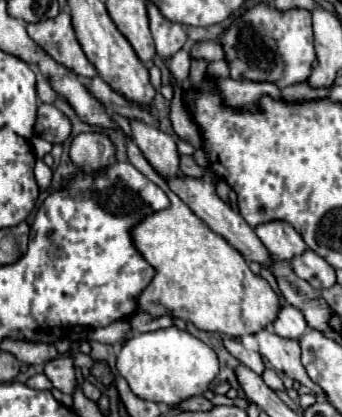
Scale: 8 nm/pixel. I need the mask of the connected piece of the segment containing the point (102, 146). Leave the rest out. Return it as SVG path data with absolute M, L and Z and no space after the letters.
M81 133L71 143L71 161L85 173L105 169L115 153L111 139L105 133Z

